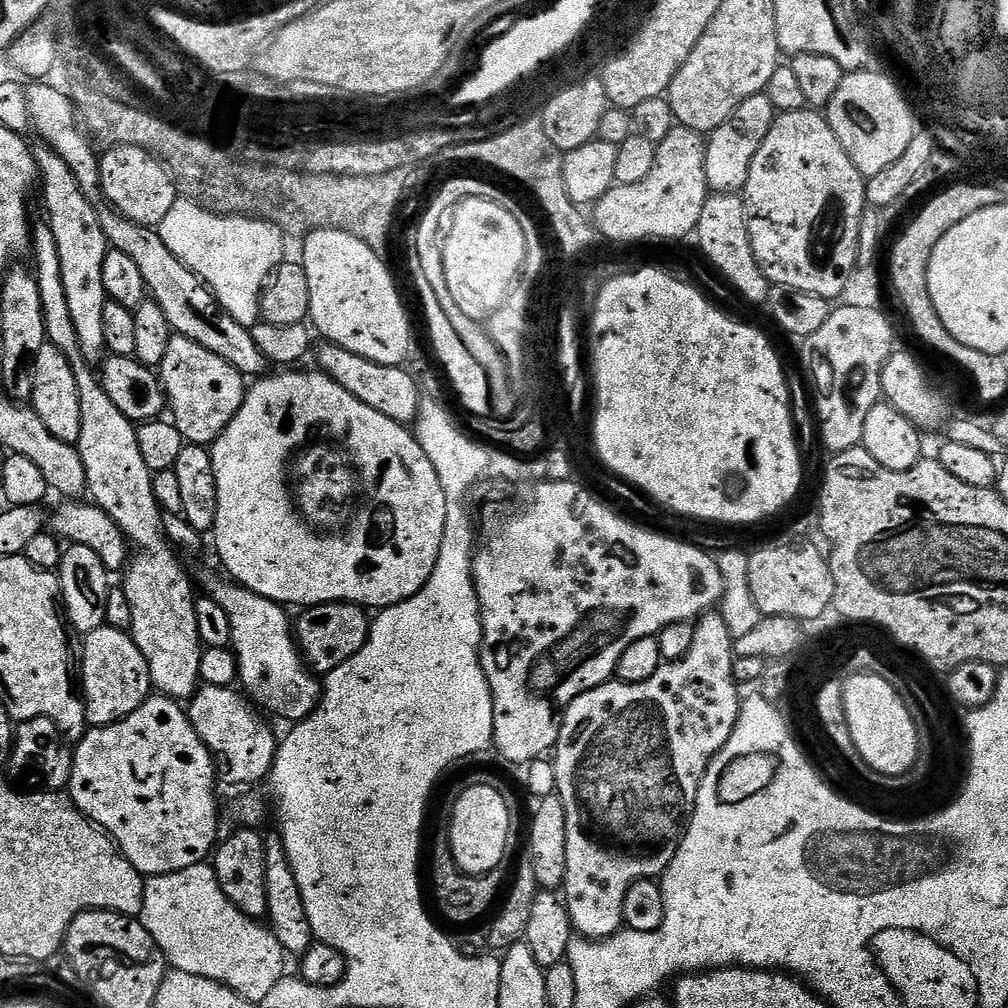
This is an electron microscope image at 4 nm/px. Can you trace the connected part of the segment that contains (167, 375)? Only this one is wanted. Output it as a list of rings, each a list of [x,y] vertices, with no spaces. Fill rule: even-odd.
[[[173,335],[158,375],[170,412],[172,408],[170,419],[189,444],[215,444],[244,401],[246,377],[234,370],[230,362],[218,358],[218,354],[210,354],[206,346],[198,346],[198,342],[190,342],[185,336]]]

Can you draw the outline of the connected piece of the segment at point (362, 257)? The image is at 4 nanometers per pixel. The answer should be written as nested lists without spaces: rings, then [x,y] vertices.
[[[318,228],[303,239],[311,327],[320,331],[327,343],[342,346],[370,362],[403,365],[412,348],[412,324],[385,261],[366,242],[342,230]]]

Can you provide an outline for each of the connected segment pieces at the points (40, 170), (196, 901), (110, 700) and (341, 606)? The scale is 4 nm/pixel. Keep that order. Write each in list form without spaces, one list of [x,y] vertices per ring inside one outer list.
[[[40,142],[37,145],[31,149],[32,158],[36,163],[39,187],[44,187],[44,212],[48,215],[46,223],[54,234],[70,319],[74,322],[82,354],[90,365],[96,366],[106,356],[102,306],[108,303],[109,298],[102,286],[102,262],[110,245],[100,225],[101,213],[96,212],[92,206],[93,201],[84,193],[82,186],[78,186],[78,180],[74,178],[70,166],[66,166],[60,155],[47,144]]]
[[[211,863],[186,866],[174,874],[147,877],[144,886],[144,901],[138,917],[141,924],[160,947],[165,961],[175,971],[194,974],[198,978],[210,978],[238,994],[249,1005],[260,1006],[273,995],[284,976],[284,947],[274,938],[267,923],[246,915],[222,890],[216,877],[216,869]]]
[[[102,627],[87,633],[84,640],[84,657],[79,657],[78,672],[84,675],[82,699],[84,718],[89,725],[103,726],[126,718],[149,699],[153,691],[150,666],[142,658],[142,650],[133,642],[128,632]]]
[[[343,602],[338,604],[314,604],[305,607],[301,612],[304,613],[298,618],[295,617],[294,620],[294,635],[299,649],[313,673],[330,673],[338,666],[342,666],[342,662],[354,658],[354,654],[358,654],[358,650],[362,650],[362,646],[368,637],[370,616],[359,604],[345,604]]]

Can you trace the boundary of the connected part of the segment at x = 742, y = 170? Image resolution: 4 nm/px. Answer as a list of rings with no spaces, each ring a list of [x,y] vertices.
[[[766,94],[746,98],[734,110],[734,114],[722,126],[718,126],[706,140],[706,182],[716,194],[736,194],[746,186],[750,174],[750,162],[758,154],[758,146],[770,134],[770,126],[776,121],[777,110]]]

